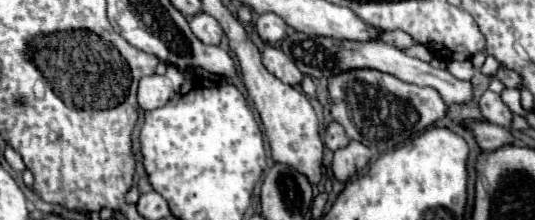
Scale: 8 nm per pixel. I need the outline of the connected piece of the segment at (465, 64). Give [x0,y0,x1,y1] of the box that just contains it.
[448,61,474,81]

